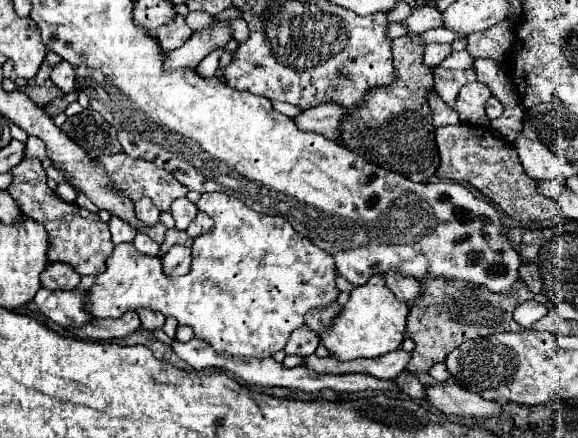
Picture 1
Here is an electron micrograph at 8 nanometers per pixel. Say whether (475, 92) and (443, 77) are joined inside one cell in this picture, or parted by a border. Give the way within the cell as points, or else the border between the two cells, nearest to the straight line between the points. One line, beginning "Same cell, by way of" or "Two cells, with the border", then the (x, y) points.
Two cells, with the border (454, 108), (457, 102), (457, 96), (459, 95), (461, 88), (463, 86), (466, 86), (467, 84), (470, 84), (471, 82), (474, 82), (475, 80)

